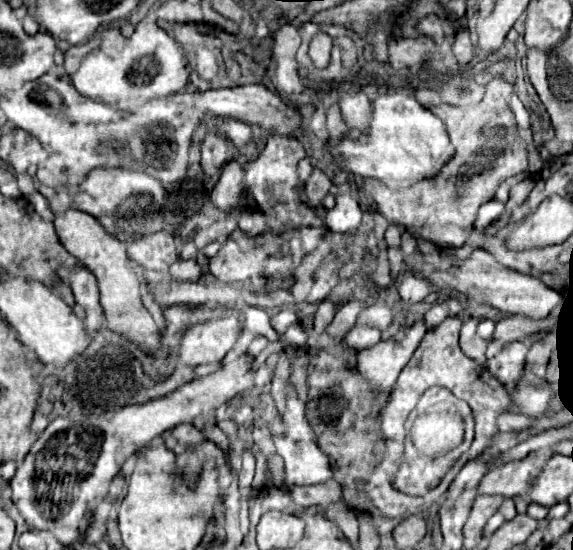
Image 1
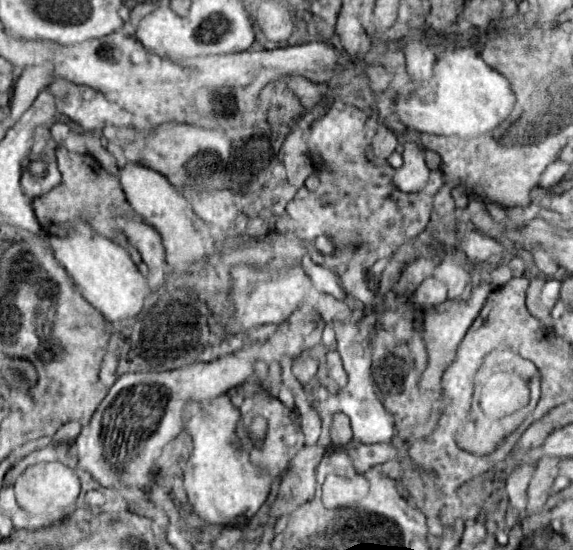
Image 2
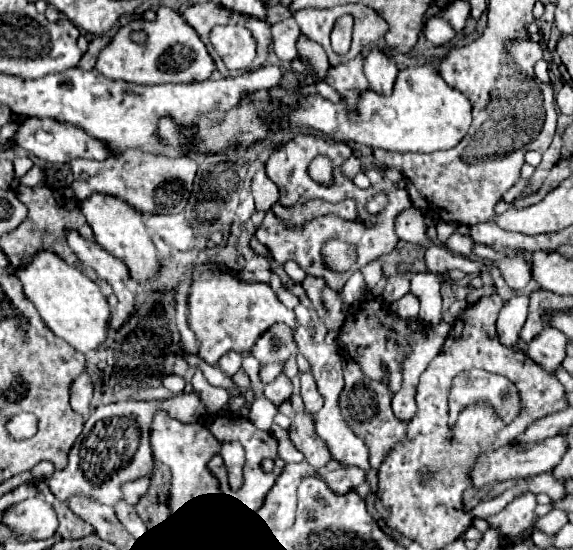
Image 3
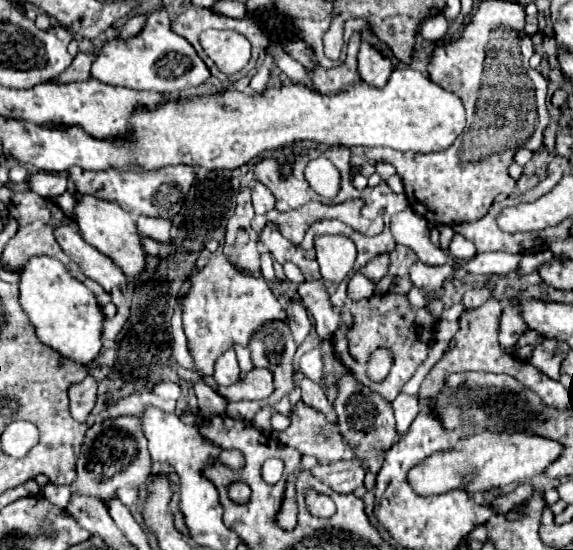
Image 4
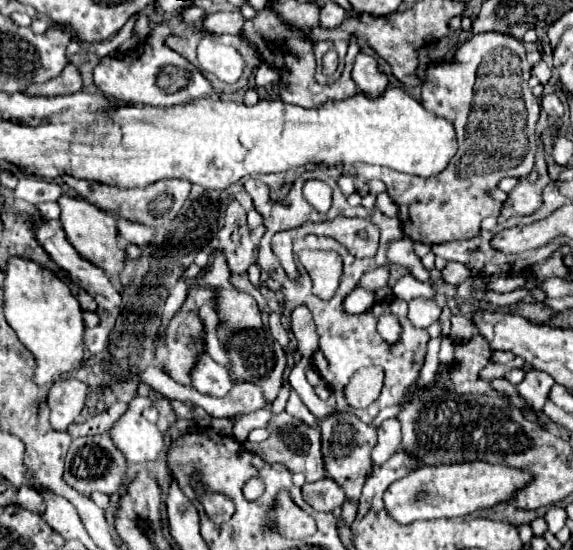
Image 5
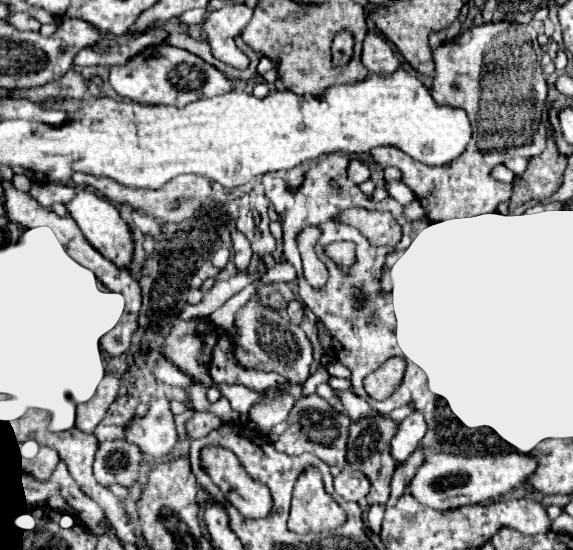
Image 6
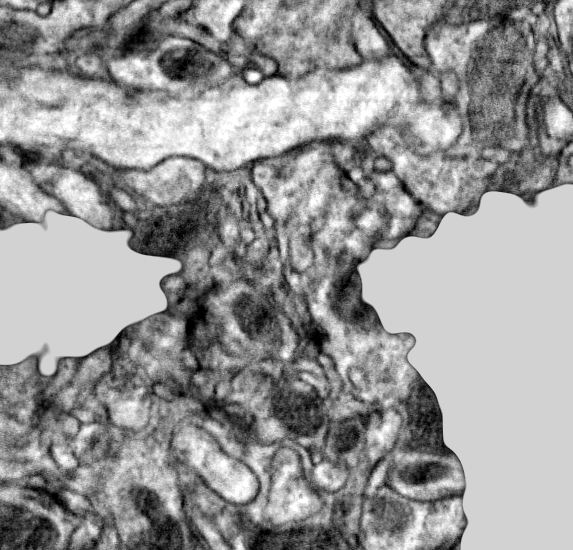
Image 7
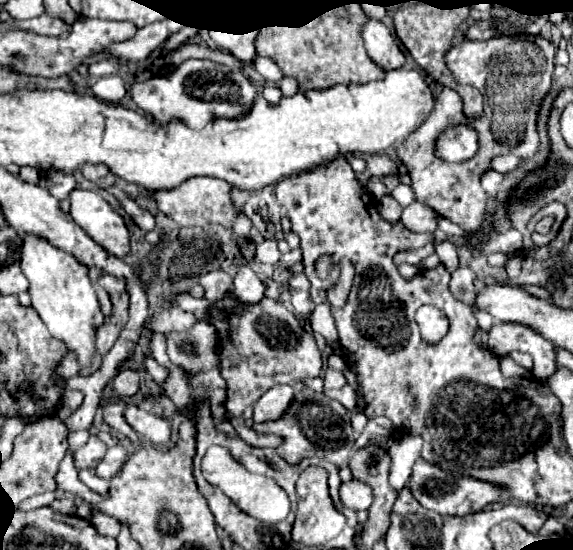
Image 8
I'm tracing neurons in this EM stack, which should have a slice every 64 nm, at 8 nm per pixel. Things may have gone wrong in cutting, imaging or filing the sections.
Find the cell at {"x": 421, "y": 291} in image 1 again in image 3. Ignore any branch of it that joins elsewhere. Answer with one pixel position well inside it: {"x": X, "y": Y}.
{"x": 440, "y": 260}

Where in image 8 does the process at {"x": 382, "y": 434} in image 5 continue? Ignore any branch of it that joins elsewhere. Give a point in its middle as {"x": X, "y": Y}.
{"x": 406, "y": 452}

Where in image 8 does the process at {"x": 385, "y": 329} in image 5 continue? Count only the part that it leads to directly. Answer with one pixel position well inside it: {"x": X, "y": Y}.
{"x": 434, "y": 324}

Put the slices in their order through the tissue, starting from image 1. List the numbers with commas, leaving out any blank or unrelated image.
1, 2, 3, 4, 5, 6, 7, 8

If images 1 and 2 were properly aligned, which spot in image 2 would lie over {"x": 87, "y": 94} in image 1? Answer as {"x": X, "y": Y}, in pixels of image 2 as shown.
{"x": 154, "y": 52}

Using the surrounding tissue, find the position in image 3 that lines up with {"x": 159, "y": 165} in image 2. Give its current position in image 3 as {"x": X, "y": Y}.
{"x": 125, "y": 196}

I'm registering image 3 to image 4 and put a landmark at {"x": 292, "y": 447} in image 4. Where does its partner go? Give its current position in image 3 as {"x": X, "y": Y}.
{"x": 289, "y": 443}

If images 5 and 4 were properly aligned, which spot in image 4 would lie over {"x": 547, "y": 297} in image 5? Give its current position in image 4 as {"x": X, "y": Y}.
{"x": 557, "y": 271}

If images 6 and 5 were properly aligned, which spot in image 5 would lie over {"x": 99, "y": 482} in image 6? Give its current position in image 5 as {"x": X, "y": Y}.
{"x": 68, "y": 481}

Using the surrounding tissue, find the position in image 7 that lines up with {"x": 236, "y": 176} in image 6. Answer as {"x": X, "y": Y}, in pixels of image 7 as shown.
{"x": 227, "y": 161}

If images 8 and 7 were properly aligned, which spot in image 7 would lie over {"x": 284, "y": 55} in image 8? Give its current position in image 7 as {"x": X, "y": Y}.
{"x": 264, "y": 36}

